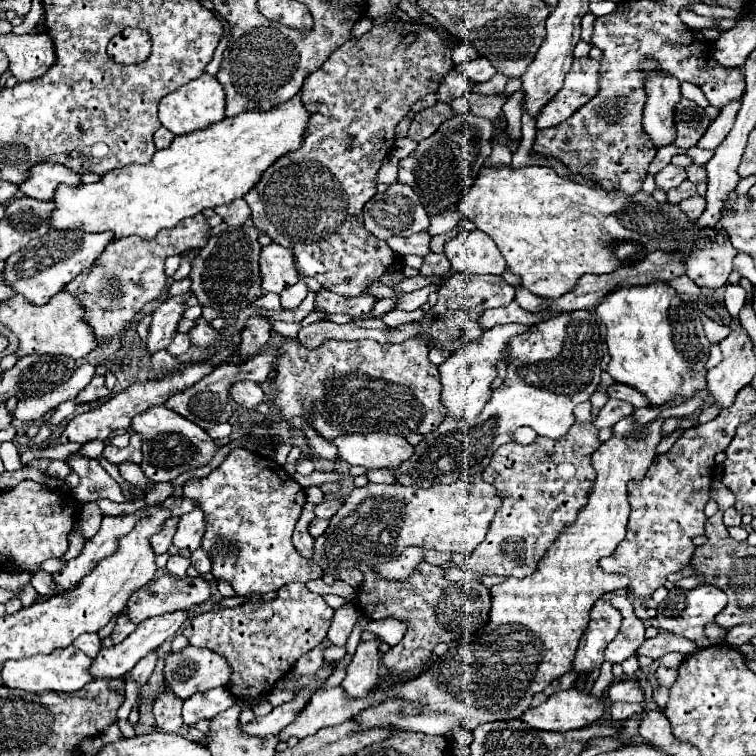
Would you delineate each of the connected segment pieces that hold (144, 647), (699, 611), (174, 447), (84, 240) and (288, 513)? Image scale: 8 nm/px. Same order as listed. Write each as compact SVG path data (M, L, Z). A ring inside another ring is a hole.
M177 610L177 612L171 612L171 614L159 614L155 618L147 618L145 622L141 622L137 626L137 630L127 636L121 644L113 646L113 648L103 648L99 652L99 658L93 660L93 666L91 666L91 674L95 674L97 678L121 678L125 676L143 656L147 656L149 652L157 650L167 638L171 638L183 624L185 620L189 618L189 612L187 610Z
M697 586L693 590L675 590L671 588L667 598L657 608L657 622L663 630L683 636L687 640L697 642L699 648L711 646L709 638L705 636L705 626L715 620L715 616L727 606L727 594L713 586Z
M151 406L145 412L137 414L131 422L131 428L135 432L139 432L141 438L143 438L141 470L153 482L171 482L183 472L205 466L205 464L211 462L211 458L219 450L215 440L211 440L209 434L203 428L195 426L187 418L183 418L181 414L175 414L173 410L167 410L165 406Z
M49 230L45 236L31 240L25 248L7 258L7 268L3 272L5 282L9 282L13 290L17 294L23 294L29 302L45 304L83 270L93 266L111 240L113 232L89 234L83 230Z
M235 448L207 478L189 480L183 494L195 498L205 512L207 530L201 548L207 550L215 580L229 582L237 594L277 592L285 584L323 576L323 570L297 554L291 542L305 492L275 460L259 458L247 448Z

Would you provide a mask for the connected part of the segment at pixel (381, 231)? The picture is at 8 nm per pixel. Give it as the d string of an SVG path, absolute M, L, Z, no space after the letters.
M389 184L385 192L375 194L363 208L363 218L365 218L365 228L379 240L389 240L391 236L411 236L415 232L427 230L429 228L429 216L419 202L419 196L413 192L409 184Z

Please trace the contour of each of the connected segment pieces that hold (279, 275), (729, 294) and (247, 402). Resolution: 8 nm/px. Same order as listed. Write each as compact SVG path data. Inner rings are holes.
M269 244L261 250L261 280L263 280L263 290L265 292L277 292L281 294L285 288L293 286L299 280L299 272L293 262L291 250L279 246L279 244Z
M726 285L726 290L724 294L724 305L732 315L733 320L739 321L739 312L743 308L746 299L742 299L742 292L739 292L739 286L735 288L735 286ZM734 290L738 292L734 292Z
M235 382L229 386L229 396L243 408L255 408L263 402L263 390L255 382Z

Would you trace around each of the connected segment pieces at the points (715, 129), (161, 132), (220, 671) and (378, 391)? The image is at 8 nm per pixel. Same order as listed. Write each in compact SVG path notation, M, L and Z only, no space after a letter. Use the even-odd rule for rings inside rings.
M737 98L735 102L729 102L721 110L721 114L711 122L707 134L703 134L703 138L697 142L697 148L717 148L719 142L723 142L723 138L729 134L735 122L735 116L739 112L739 106L741 106L741 98Z
M161 126L161 128L155 132L155 136L153 136L153 138L155 138L155 146L161 150L161 148L171 146L171 142L173 142L173 138L175 138L175 136L173 136L169 130L165 130L165 128Z
M187 646L179 652L169 652L165 658L165 686L181 700L187 700L195 692L207 692L211 688L225 686L231 676L231 668L223 656L207 648Z
M419 336L401 344L325 340L313 350L287 338L279 346L273 404L289 424L291 436L303 434L291 426L293 416L303 416L327 442L343 434L429 434L443 422L445 410L439 398L439 372L427 354L429 348Z

